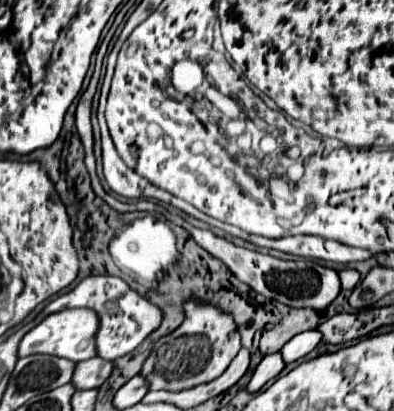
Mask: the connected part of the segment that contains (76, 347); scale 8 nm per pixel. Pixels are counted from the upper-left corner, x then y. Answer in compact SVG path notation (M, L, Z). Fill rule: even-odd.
M64 309L54 315L48 315L42 323L38 323L34 329L30 329L20 345L18 345L18 359L26 355L52 355L62 357L68 361L84 361L90 357L96 357L94 349L94 333L98 329L98 317L90 309Z

